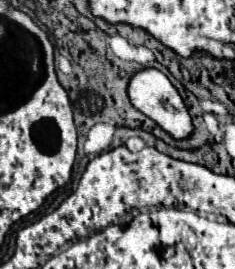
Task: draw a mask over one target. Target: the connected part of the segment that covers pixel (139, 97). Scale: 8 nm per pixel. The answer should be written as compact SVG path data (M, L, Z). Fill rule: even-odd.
M148 67L148 69L142 69L142 71L136 71L132 77L130 77L130 83L128 83L128 97L130 97L130 103L142 111L146 117L150 117L152 121L156 121L164 131L168 131L172 137L176 139L184 139L186 135L192 133L192 119L190 119L190 113L180 97L180 93L174 89L174 85L168 81L168 77L154 69L154 67Z

